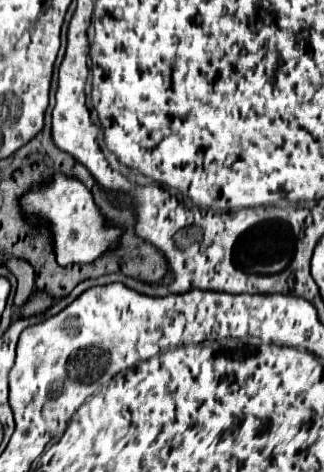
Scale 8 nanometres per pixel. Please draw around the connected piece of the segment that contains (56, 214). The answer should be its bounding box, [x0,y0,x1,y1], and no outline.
[21,174,119,266]

